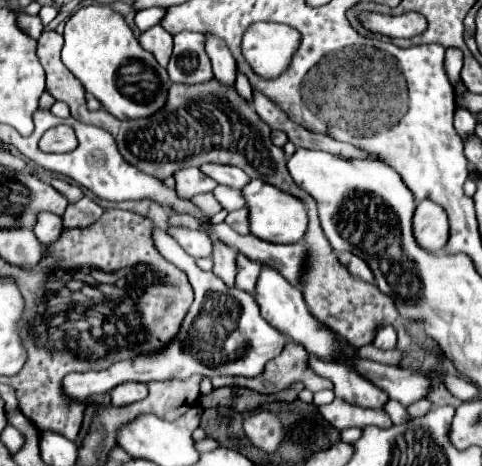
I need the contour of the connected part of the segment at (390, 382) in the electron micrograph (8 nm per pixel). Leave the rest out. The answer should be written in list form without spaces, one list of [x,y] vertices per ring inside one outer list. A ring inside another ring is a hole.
[[[357,359],[357,371],[369,377],[375,385],[387,391],[387,395],[395,401],[401,401],[403,407],[413,405],[419,399],[425,399],[431,391],[431,379],[421,377],[419,373],[411,373],[401,367],[391,367],[391,365],[381,365],[369,359]]]

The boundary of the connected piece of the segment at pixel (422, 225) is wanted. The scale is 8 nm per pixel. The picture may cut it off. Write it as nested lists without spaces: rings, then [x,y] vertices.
[[[425,199],[417,205],[413,217],[413,231],[419,245],[431,253],[439,253],[449,239],[449,221],[441,205]]]

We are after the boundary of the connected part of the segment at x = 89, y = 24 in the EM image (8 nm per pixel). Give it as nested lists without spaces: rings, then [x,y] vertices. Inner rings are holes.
[[[107,5],[81,7],[65,23],[63,35],[65,35],[65,45],[61,51],[63,63],[83,83],[87,93],[93,93],[111,115],[115,115],[117,119],[137,119],[137,117],[153,115],[165,105],[167,89],[171,85],[167,71],[161,65],[157,65],[155,57],[139,45],[131,27],[125,23],[125,19],[117,11],[113,11]]]

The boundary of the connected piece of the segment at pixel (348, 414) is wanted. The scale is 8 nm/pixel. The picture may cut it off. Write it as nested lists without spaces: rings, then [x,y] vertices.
[[[335,399],[333,403],[319,407],[319,411],[337,429],[347,429],[347,427],[359,427],[359,429],[363,429],[367,425],[375,425],[375,427],[387,429],[387,427],[393,425],[389,421],[387,413],[365,409],[365,407],[347,403],[343,399]]]

